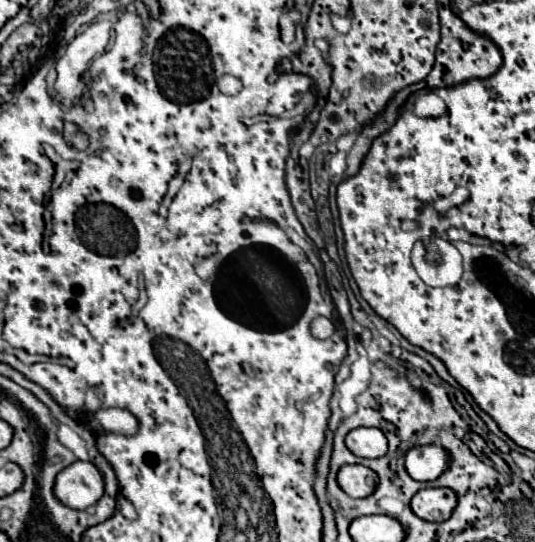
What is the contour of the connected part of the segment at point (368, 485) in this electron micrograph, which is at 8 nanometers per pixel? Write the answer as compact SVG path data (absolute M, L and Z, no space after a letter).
M349 464L341 466L337 472L337 484L343 492L347 492L351 498L365 498L375 490L375 478L377 474L361 464Z

